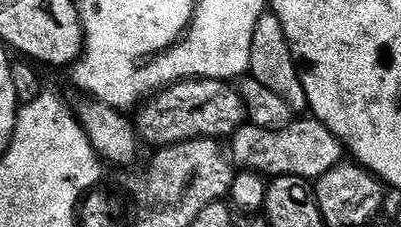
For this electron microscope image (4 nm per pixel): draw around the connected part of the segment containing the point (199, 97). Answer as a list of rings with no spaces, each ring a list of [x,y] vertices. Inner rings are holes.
[[[188,78],[184,82],[176,82],[145,99],[137,107],[138,115],[132,118],[133,127],[137,130],[139,139],[145,145],[147,142],[148,145],[154,146],[153,148],[175,146],[193,138],[229,139],[247,121],[247,105],[243,102],[241,93],[230,86],[233,85],[229,81],[216,78]]]

